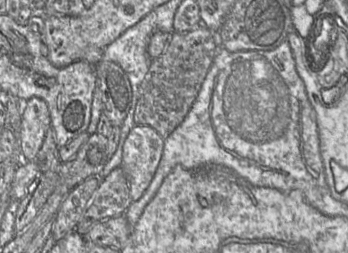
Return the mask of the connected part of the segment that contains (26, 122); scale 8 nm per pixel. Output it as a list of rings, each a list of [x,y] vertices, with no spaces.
[[[38,97],[28,99],[22,113],[20,129],[20,146],[26,160],[36,162],[49,128],[51,118],[46,102]]]

